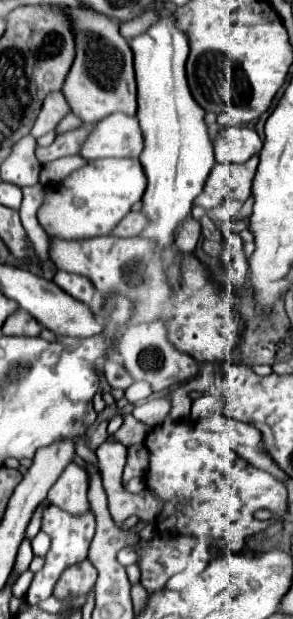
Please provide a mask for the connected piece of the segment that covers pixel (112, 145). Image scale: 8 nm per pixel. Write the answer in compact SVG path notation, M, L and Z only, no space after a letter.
M113 114L89 134L81 156L87 160L99 158L139 158L143 152L143 132L135 116Z

